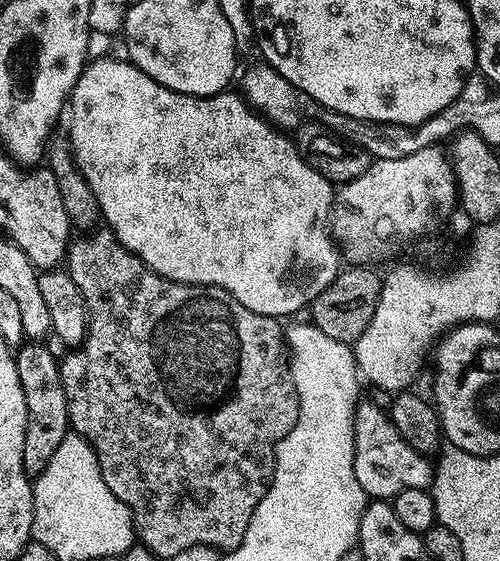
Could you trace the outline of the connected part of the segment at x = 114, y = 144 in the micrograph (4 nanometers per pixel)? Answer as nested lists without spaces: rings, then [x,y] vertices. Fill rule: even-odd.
[[[107,56],[104,60],[92,59],[77,78],[75,89],[69,97],[69,116],[71,112],[71,132],[69,139],[77,166],[97,198],[100,217],[115,237],[137,258],[145,262],[157,274],[170,280],[186,284],[208,284],[214,288],[224,288],[241,306],[257,314],[276,318],[291,318],[295,311],[308,307],[325,290],[341,271],[341,252],[329,231],[329,213],[333,208],[333,185],[313,166],[301,158],[295,148],[294,139],[286,131],[263,119],[238,91],[224,90],[216,96],[190,96],[161,86],[149,74],[126,58],[114,60]]]

